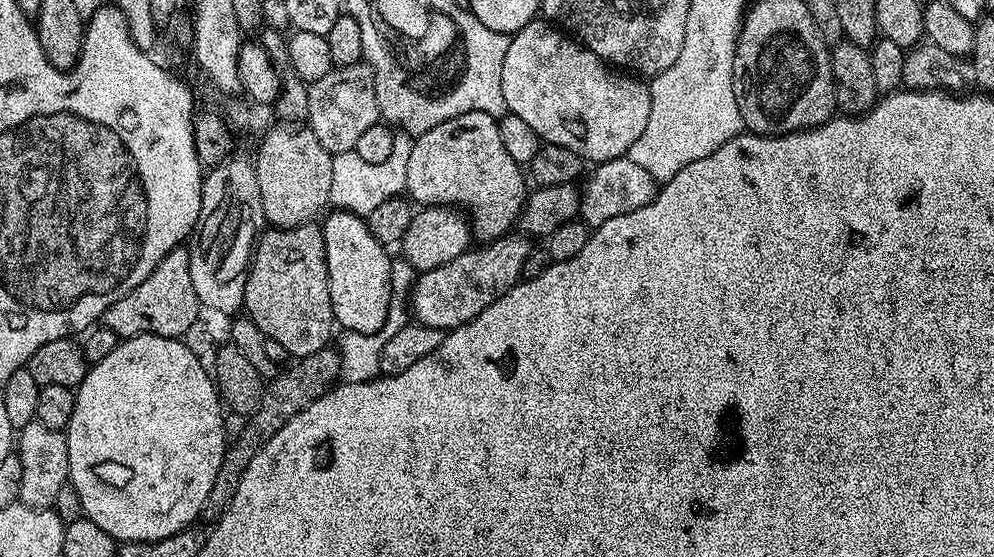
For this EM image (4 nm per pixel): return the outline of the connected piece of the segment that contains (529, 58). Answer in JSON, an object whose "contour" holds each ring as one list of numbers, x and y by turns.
{"contour":[[537,18,531,20,522,31,515,33,508,41,506,58,502,58,502,98,504,99,505,109,511,115,523,118,540,135,541,141,549,144,557,144,558,146,566,146,566,150,574,150,574,154,578,154,585,162,603,162,627,157,630,146,634,146,634,142,638,142,639,136,646,130,647,120,650,119,652,89,643,79,637,78,632,74,625,74,623,71,609,66,600,57,595,56,590,49,573,39,571,35,557,30,549,21]]}

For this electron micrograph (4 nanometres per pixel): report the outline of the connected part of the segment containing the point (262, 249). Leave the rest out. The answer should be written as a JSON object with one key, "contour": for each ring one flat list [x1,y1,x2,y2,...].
{"contour":[[309,222,293,228,269,227,256,241,248,277,245,282,243,311,258,326,265,340,278,342,289,357,309,356,329,347,332,328,337,327,336,315,330,302,330,282,326,270,326,242,324,230,319,223]]}

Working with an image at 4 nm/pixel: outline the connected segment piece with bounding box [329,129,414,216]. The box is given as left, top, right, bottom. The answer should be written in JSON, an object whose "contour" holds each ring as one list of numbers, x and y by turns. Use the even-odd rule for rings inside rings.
{"contour":[[400,129,395,131,393,149,385,162,368,163,358,157,355,150,333,155,329,203,338,210,367,216,377,206,382,206,390,198,401,195,405,190,407,163,413,149,414,138]]}

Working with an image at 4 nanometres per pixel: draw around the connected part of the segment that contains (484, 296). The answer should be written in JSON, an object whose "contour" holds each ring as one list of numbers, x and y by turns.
{"contour":[[523,234,501,236,483,246,469,247,467,252,458,254,454,262,446,262,446,266,419,273,410,295,410,312,415,323,426,328,451,330,482,314,490,302,498,302,506,290,520,283,532,244]]}

